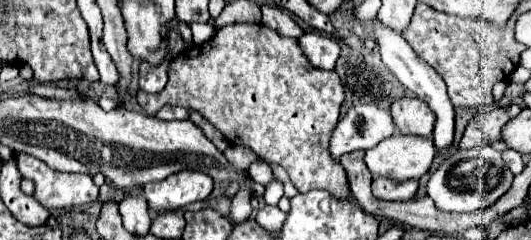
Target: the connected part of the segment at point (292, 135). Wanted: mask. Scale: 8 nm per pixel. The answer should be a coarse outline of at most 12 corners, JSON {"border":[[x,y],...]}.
{"border":[[233,23],[137,101],[201,113],[299,193],[351,201],[343,85],[297,39]]}

